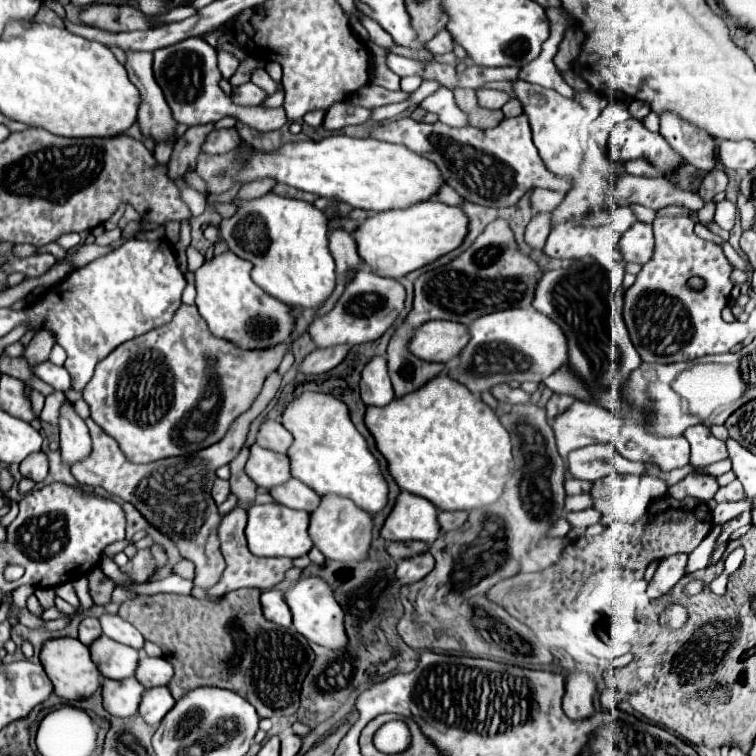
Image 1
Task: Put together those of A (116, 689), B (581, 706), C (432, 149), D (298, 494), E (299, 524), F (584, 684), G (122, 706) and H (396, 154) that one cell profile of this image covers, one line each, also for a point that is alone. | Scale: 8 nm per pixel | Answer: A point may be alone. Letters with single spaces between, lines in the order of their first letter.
A G
B F
C
D
E
H

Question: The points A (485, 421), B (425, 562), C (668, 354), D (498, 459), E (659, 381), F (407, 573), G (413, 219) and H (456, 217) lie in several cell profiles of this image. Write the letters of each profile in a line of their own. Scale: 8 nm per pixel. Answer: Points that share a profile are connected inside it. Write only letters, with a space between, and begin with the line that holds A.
A D
B F
C
E
G H

